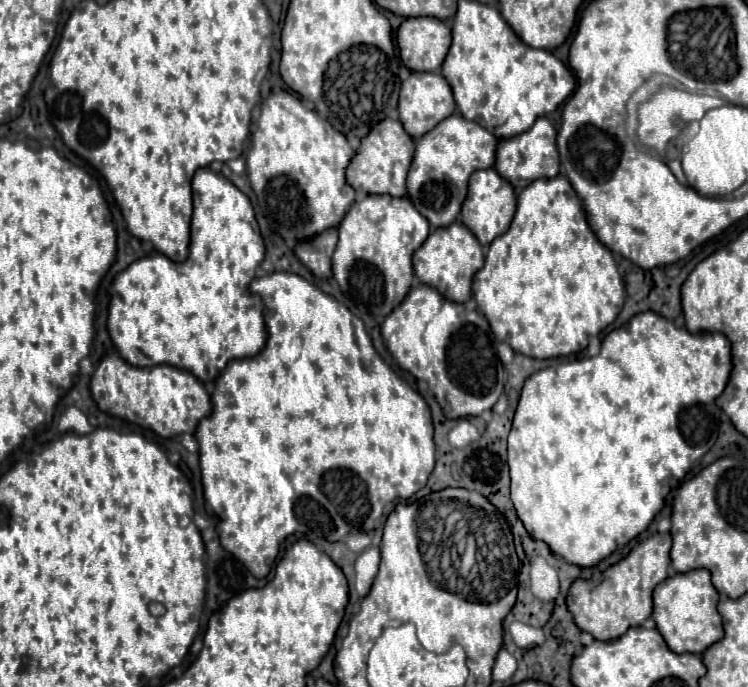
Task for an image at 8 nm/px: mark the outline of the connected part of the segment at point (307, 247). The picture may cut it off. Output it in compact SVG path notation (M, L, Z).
M329 230L319 234L311 240L297 242L295 256L317 276L317 278L331 278L331 256L337 244L337 230Z

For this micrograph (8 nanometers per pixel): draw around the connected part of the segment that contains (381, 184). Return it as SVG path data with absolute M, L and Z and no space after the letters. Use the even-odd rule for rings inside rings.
M387 118L377 126L373 126L371 134L361 140L361 148L347 170L347 180L355 188L357 200L363 200L365 196L371 196L371 194L389 194L395 198L407 196L405 180L407 180L413 154L415 154L415 142L405 132L399 120Z

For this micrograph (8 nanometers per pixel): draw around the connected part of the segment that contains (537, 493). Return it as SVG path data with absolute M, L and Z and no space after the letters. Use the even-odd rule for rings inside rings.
M641 312L633 316L623 328L617 328L611 334L607 334L601 352L597 356L561 362L555 368L545 368L529 376L523 386L519 406L513 418L507 462L511 470L511 500L515 504L519 520L525 524L531 538L543 540L553 554L561 556L569 564L581 568L593 568L605 558L609 558L619 546L629 544L635 536L647 530L653 518L663 510L665 498L673 490L671 482L673 480L681 482L689 474L693 464L697 464L717 442L721 410L717 408L715 400L727 386L729 376L731 376L731 342L723 334L691 334L689 330L677 328L671 320L655 312Z

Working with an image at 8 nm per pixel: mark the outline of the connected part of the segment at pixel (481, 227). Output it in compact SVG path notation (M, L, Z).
M495 168L477 170L469 180L469 192L463 202L461 222L477 236L477 240L487 246L495 236L503 236L507 232L507 224L511 224L511 216L515 216L515 190L507 180L503 180Z

